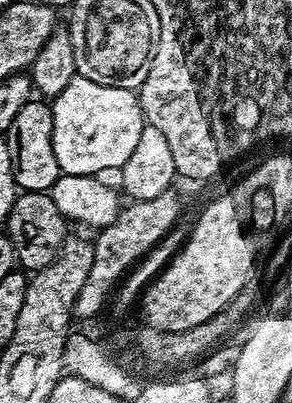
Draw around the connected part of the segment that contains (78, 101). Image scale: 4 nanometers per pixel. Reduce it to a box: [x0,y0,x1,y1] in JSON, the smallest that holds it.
[51,75,147,177]

